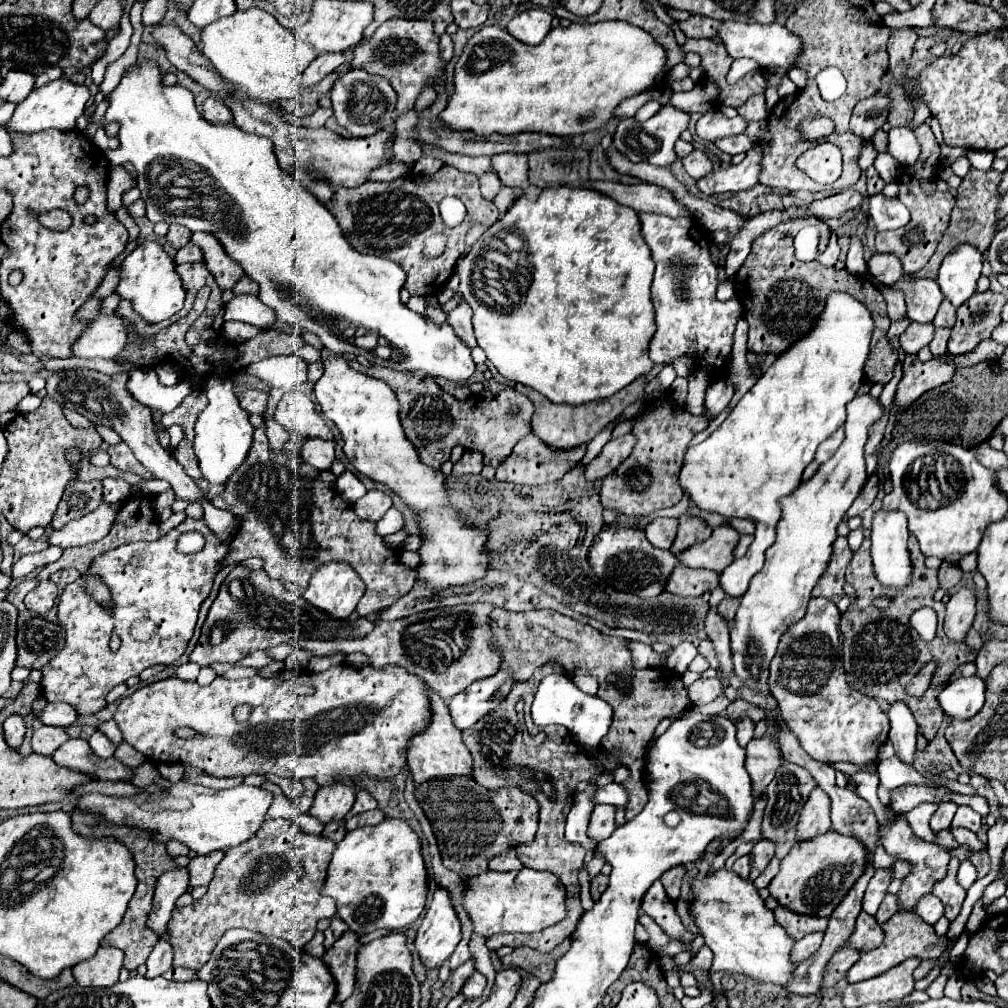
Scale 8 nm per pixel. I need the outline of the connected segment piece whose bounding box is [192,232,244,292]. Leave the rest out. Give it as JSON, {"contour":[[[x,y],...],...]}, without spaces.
{"contour":[[[194,232],[192,242],[202,250],[204,264],[216,278],[222,292],[232,290],[244,272],[238,268],[238,264],[234,264],[234,260],[226,256],[226,252],[222,252],[222,244],[218,244],[218,240],[206,232]]]}

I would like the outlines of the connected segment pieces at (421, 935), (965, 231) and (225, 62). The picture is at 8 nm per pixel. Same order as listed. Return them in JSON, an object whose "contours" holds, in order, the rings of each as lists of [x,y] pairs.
{"contours":[[[[438,888],[432,896],[430,908],[416,932],[414,948],[426,970],[440,968],[460,942],[460,922],[452,910],[450,896]]],[[[972,168],[966,178],[962,180],[960,188],[958,188],[958,194],[956,194],[956,206],[952,210],[952,216],[950,216],[950,226],[946,228],[934,256],[930,258],[930,262],[914,274],[914,278],[930,278],[930,280],[936,280],[936,274],[938,274],[938,268],[944,260],[946,254],[950,254],[956,246],[960,244],[970,244],[974,248],[978,248],[980,252],[988,250],[990,242],[992,242],[992,236],[994,236],[994,226],[996,226],[996,206],[1000,202],[1000,194],[998,194],[998,182],[1000,182],[1002,174],[996,172],[996,170],[988,170],[988,172],[980,172],[976,168]]],[[[260,8],[236,10],[232,16],[216,20],[200,30],[200,40],[202,54],[210,58],[218,74],[264,104],[294,98],[302,86],[300,80],[304,70],[316,58],[308,44],[298,46],[294,32],[280,26],[272,14]]]]}

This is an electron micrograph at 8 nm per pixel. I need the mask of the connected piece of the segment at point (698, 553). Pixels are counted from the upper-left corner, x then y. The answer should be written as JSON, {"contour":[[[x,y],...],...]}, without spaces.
{"contour":[[[730,526],[714,528],[712,536],[690,548],[690,552],[682,552],[682,556],[676,556],[678,562],[682,562],[688,568],[706,568],[714,572],[722,572],[732,560],[734,560],[734,548],[738,544],[740,535]]]}

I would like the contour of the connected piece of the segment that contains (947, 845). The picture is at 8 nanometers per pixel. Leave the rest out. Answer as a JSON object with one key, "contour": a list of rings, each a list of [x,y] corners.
{"contour":[[[941,830],[940,832],[934,833],[934,835],[935,843],[945,849],[955,849],[959,845],[949,830]]]}

